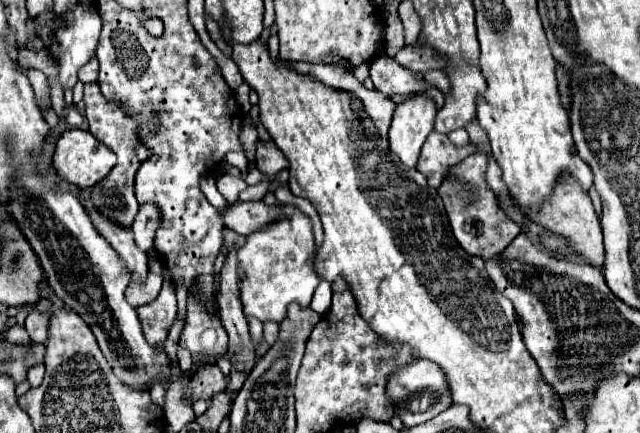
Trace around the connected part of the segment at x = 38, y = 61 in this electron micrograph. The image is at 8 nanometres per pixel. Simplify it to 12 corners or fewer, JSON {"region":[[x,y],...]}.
{"region":[[46,48],[18,51],[23,69],[43,71],[57,78],[57,69]]}

